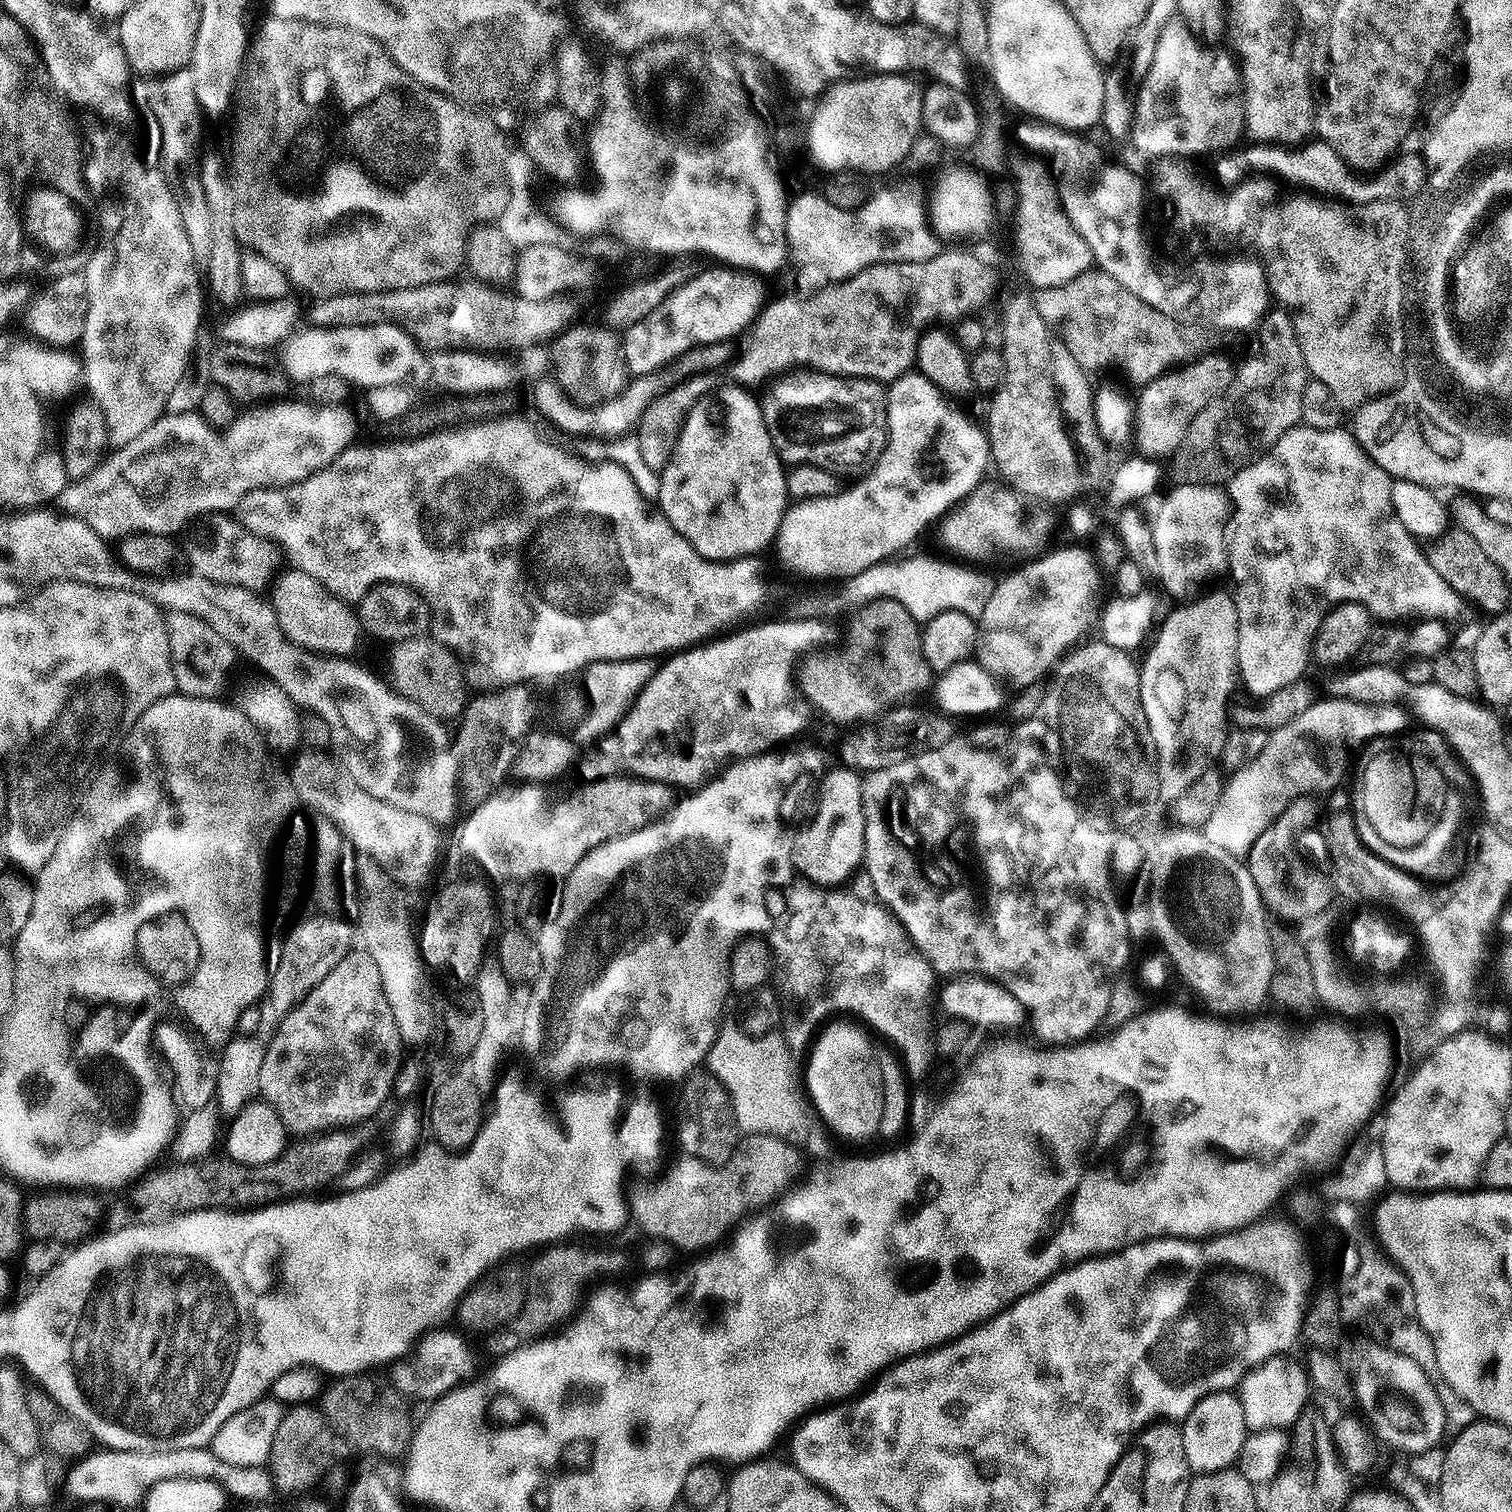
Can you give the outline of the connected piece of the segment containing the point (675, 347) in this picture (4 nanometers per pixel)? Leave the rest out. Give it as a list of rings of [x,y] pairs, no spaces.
[[[714,266],[718,268],[708,268],[705,272],[700,272],[697,276],[689,275],[683,283],[680,283],[676,289],[669,293],[660,306],[657,306],[646,315],[646,318],[642,318],[640,322],[636,322],[629,328],[622,332],[622,351],[624,353],[625,365],[632,376],[644,376],[647,372],[659,372],[661,368],[671,365],[673,362],[680,359],[681,356],[685,356],[690,349],[699,348],[701,344],[718,344],[721,342],[731,341],[731,336],[736,336],[744,327],[751,325],[755,321],[756,317],[760,315],[765,303],[766,297],[764,297],[764,284],[759,275],[753,274],[748,270],[737,270],[731,266]]]

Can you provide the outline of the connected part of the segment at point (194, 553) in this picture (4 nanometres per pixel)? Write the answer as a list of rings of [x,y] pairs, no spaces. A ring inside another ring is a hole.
[[[214,512],[197,519],[192,526],[188,537],[182,540],[182,552],[192,563],[191,571],[202,578],[210,578],[210,582],[260,592],[264,579],[266,584],[277,569],[276,563],[281,563],[282,556],[275,544],[250,534],[250,530],[243,528],[231,515]]]

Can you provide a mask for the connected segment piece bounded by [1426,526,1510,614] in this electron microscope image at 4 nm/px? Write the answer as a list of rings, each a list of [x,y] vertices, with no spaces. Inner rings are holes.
[[[1449,527],[1441,536],[1435,537],[1427,545],[1426,555],[1430,566],[1434,566],[1434,570],[1438,570],[1438,574],[1442,574],[1442,578],[1446,578],[1446,582],[1450,582],[1450,586],[1471,605],[1477,604],[1487,614],[1502,612],[1509,607],[1510,586],[1504,575],[1498,566],[1494,566],[1494,562],[1490,562],[1490,558],[1486,558],[1482,546],[1478,546],[1478,542],[1474,542],[1474,538],[1470,538],[1470,534],[1461,528]]]

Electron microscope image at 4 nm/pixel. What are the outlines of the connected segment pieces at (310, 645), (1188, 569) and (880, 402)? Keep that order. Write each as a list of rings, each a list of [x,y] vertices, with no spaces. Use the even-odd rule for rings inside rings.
[[[291,566],[285,567],[285,569],[285,572],[277,571],[271,581],[273,584],[270,603],[278,618],[278,626],[282,626],[282,630],[295,644],[308,648],[311,652],[318,652],[325,656],[349,657],[356,646],[356,639],[361,639],[362,636],[360,621],[356,619],[355,611],[345,601],[331,596],[319,582],[310,578],[310,574]]]
[[[1182,484],[1171,490],[1150,525],[1158,554],[1158,584],[1176,602],[1184,602],[1189,599],[1191,584],[1208,584],[1229,571],[1226,525],[1230,520],[1230,501],[1219,487],[1207,484]]]
[[[792,370],[780,377],[782,377],[781,380],[773,379],[771,383],[767,385],[767,387],[769,386],[768,393],[762,396],[760,408],[764,412],[766,430],[770,434],[772,445],[776,448],[776,452],[780,455],[780,459],[785,465],[797,466],[799,464],[814,464],[817,468],[841,470],[840,468],[846,467],[847,464],[862,463],[867,456],[869,456],[869,458],[875,457],[880,449],[884,447],[884,442],[888,438],[888,419],[886,418],[886,388],[881,381],[868,380],[861,376],[834,376],[829,372],[817,370]]]

